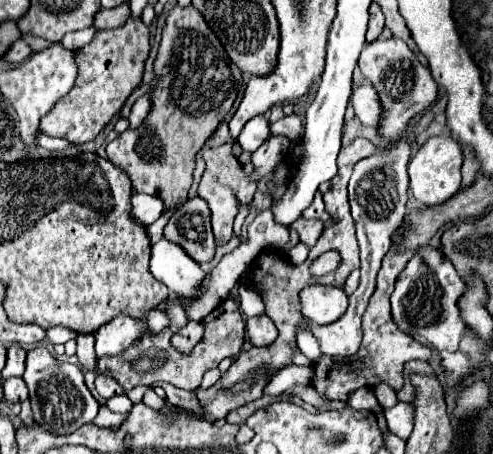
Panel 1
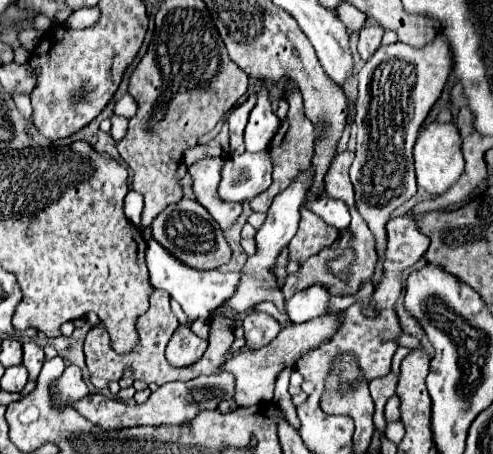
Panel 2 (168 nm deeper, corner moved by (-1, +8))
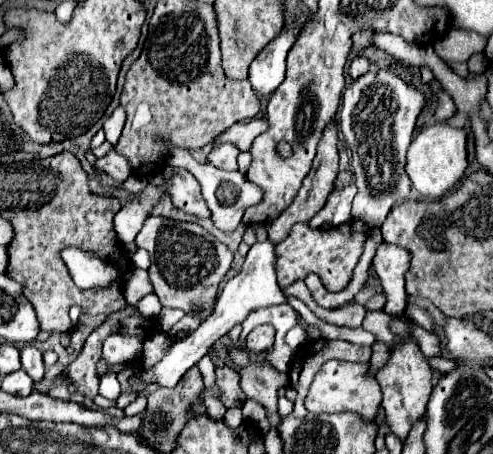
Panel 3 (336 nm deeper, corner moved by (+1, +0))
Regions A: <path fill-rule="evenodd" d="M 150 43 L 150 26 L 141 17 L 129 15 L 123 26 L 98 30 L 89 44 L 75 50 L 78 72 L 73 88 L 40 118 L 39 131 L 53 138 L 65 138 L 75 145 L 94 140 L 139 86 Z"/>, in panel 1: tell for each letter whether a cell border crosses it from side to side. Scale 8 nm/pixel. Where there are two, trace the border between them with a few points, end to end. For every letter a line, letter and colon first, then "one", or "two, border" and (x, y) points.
A: one

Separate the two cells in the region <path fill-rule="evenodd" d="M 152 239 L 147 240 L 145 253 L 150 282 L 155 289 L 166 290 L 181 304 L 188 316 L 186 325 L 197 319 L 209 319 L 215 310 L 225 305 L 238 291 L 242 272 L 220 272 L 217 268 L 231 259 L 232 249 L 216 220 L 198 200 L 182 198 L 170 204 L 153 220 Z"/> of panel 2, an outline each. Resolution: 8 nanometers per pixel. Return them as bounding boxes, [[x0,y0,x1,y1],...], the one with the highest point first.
[[152,198,232,270],[145,239,242,326]]

